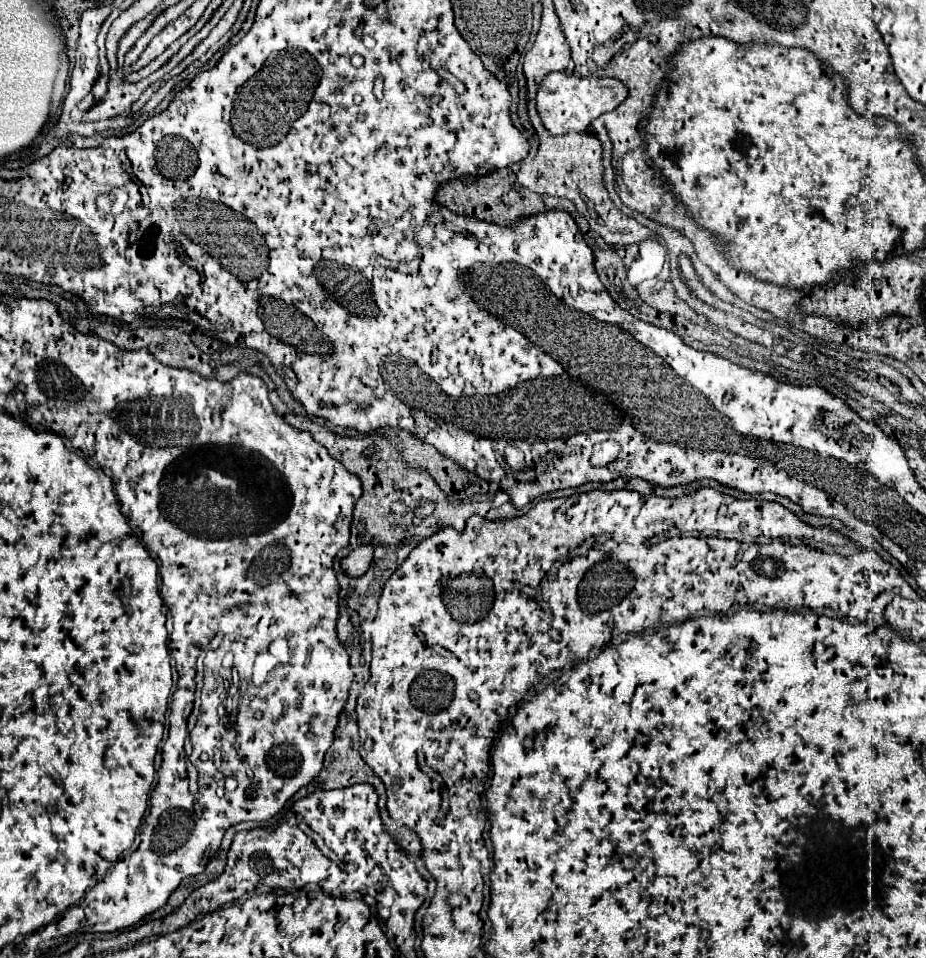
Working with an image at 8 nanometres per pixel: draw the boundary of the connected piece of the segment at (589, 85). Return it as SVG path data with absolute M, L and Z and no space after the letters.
M551 72L543 78L539 92L537 92L537 110L545 124L545 128L553 134L567 134L567 132L585 132L587 126L605 112L617 108L629 90L617 78L597 78L597 76L577 76L567 72Z

